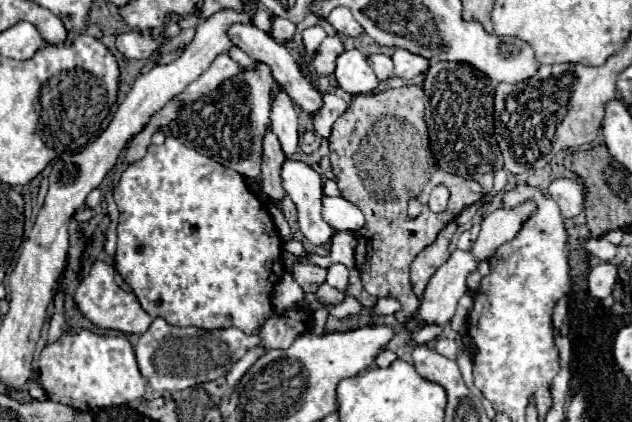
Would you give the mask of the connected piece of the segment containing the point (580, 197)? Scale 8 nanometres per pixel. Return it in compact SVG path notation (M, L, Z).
M554 180L548 188L550 198L560 206L560 212L564 218L574 218L582 210L586 188L580 180Z

